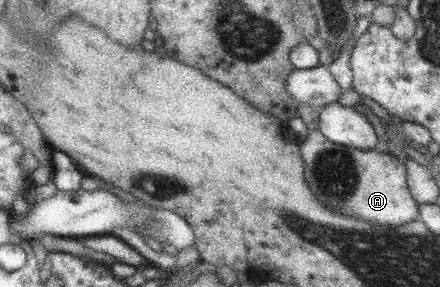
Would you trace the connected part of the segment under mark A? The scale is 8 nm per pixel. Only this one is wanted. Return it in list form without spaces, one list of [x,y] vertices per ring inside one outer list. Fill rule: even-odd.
[[[307,130],[298,151],[302,156],[302,174],[310,191],[330,210],[386,226],[418,219],[418,202],[407,188],[404,162],[388,154],[383,147],[354,149],[328,141],[318,130]]]

